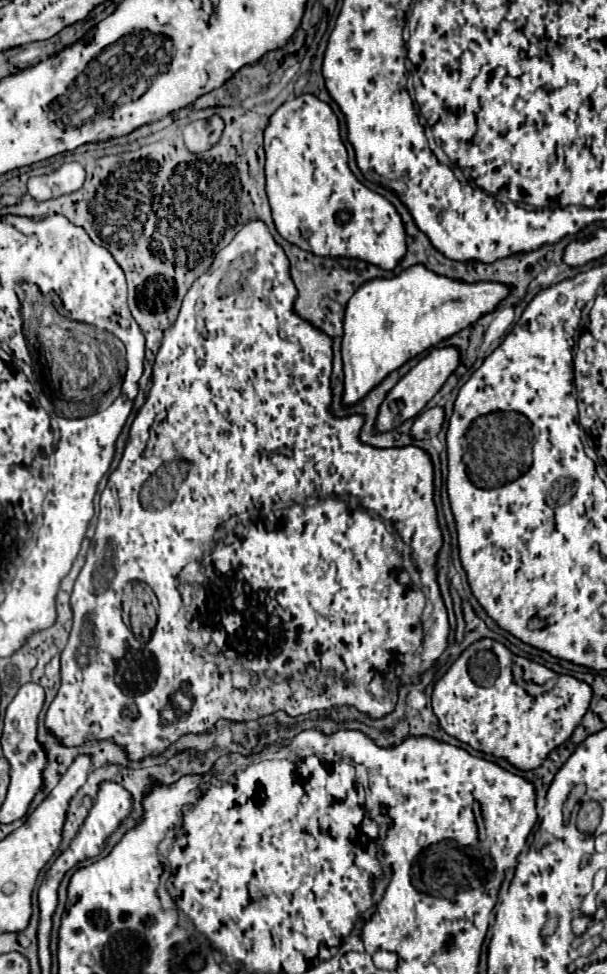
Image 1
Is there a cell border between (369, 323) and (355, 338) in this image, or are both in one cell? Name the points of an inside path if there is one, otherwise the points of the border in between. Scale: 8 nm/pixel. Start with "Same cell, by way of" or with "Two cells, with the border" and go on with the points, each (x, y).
Same cell, by way of (363, 332)

